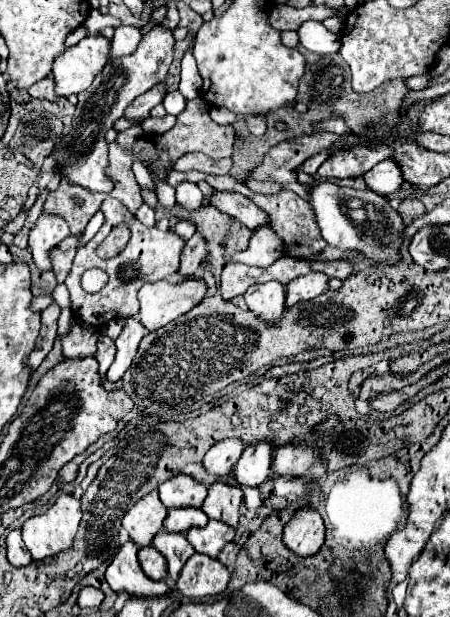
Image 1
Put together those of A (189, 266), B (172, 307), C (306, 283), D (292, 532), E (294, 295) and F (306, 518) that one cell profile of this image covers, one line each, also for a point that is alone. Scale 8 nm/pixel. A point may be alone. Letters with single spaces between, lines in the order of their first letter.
A
B
C E
D F

